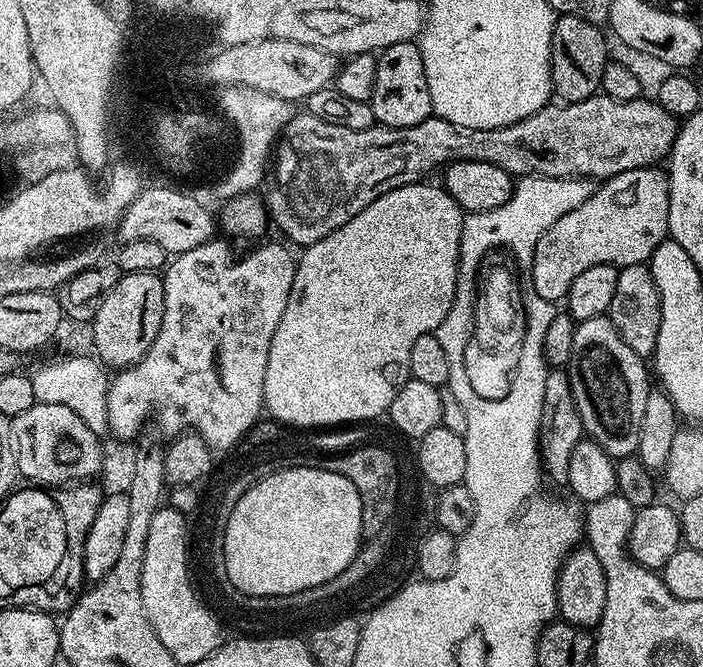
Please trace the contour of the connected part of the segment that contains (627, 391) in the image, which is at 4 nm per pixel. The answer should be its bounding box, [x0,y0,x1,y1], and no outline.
[566,315,650,458]

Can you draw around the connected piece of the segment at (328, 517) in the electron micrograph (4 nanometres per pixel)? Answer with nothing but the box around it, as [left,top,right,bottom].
[226,468,362,588]

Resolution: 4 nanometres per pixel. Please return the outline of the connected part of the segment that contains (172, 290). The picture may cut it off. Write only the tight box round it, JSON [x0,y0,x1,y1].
[106,238,296,453]

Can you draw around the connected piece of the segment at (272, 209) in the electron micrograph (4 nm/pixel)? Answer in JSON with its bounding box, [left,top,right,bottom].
[266,94,677,246]

